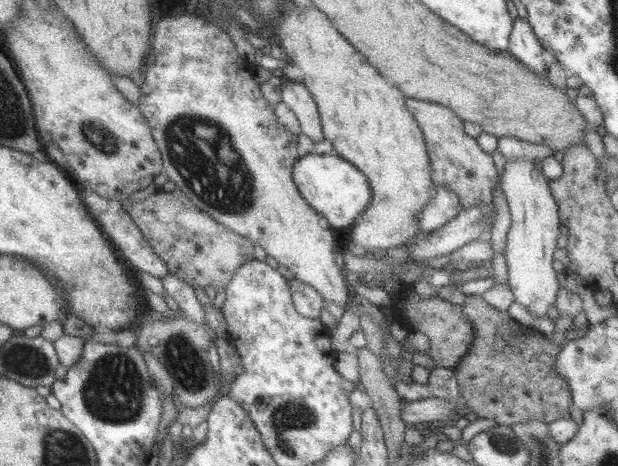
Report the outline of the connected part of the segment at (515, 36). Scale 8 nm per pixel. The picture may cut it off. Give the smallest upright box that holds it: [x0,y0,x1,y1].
[509,17,547,78]

